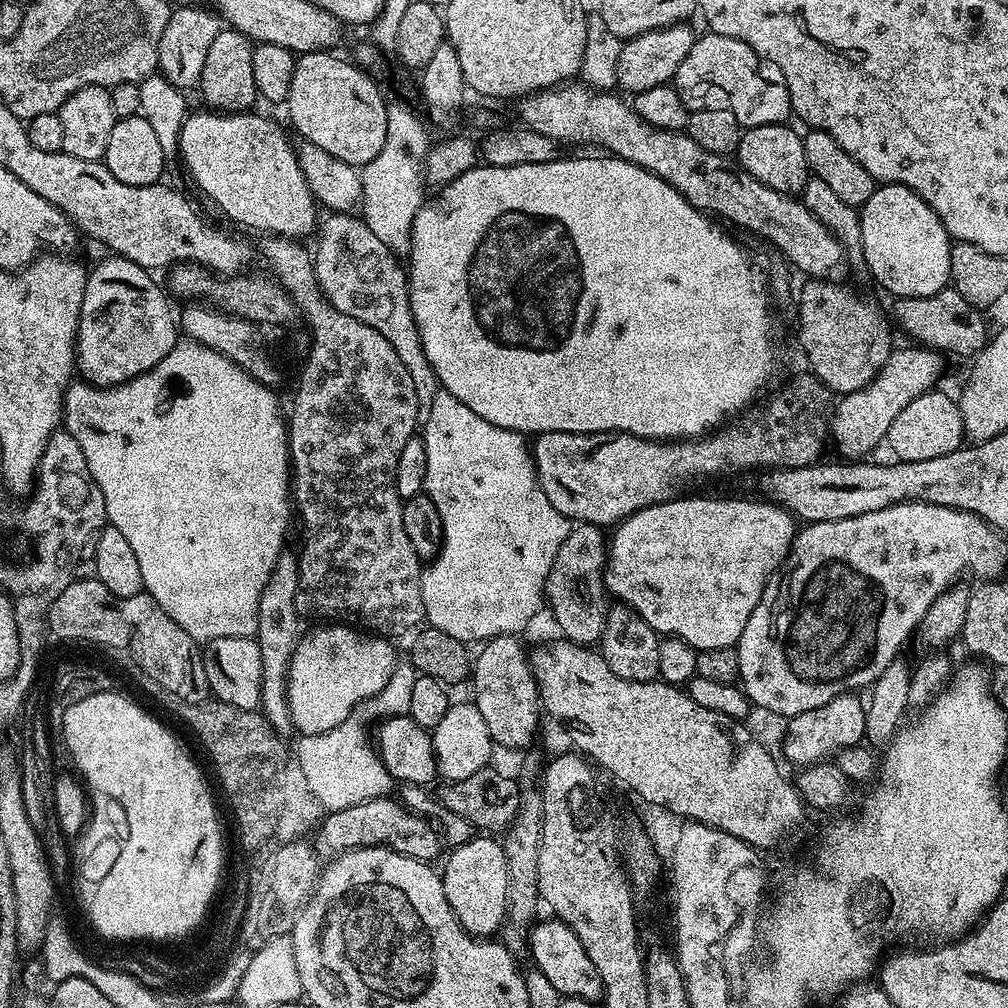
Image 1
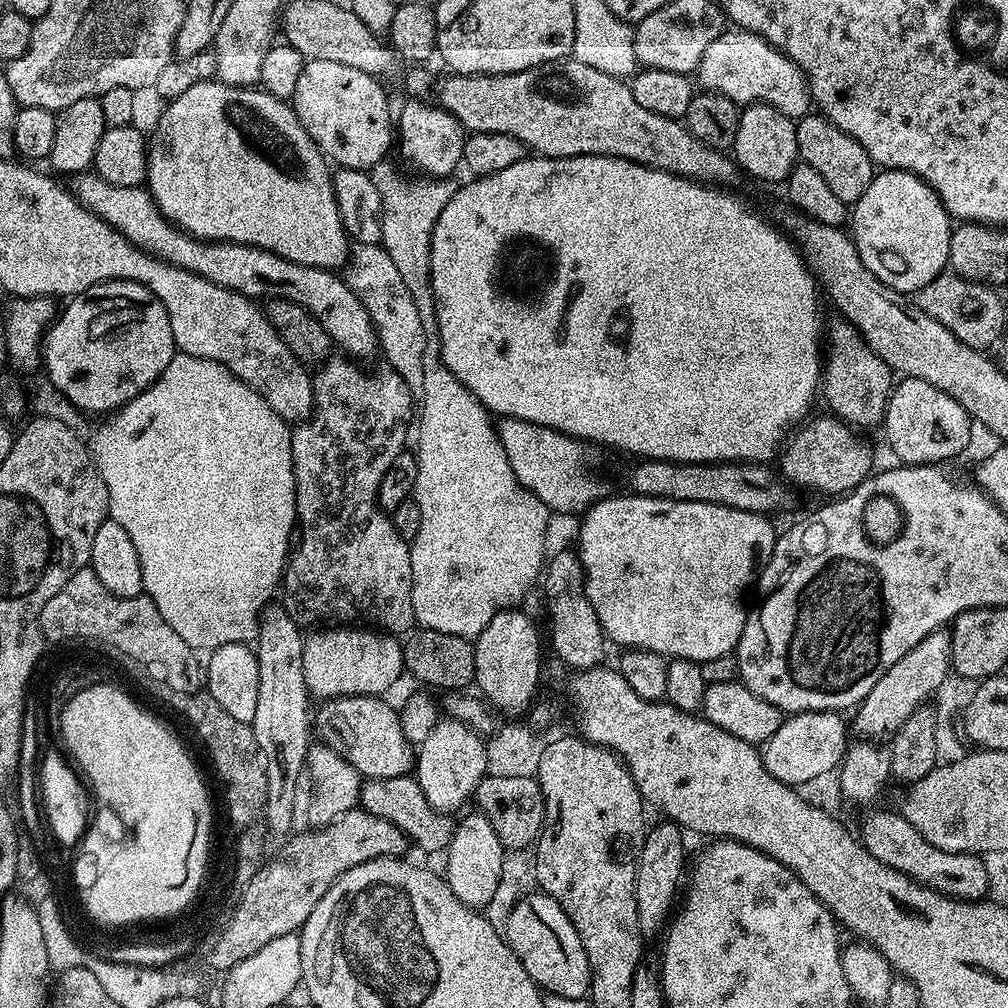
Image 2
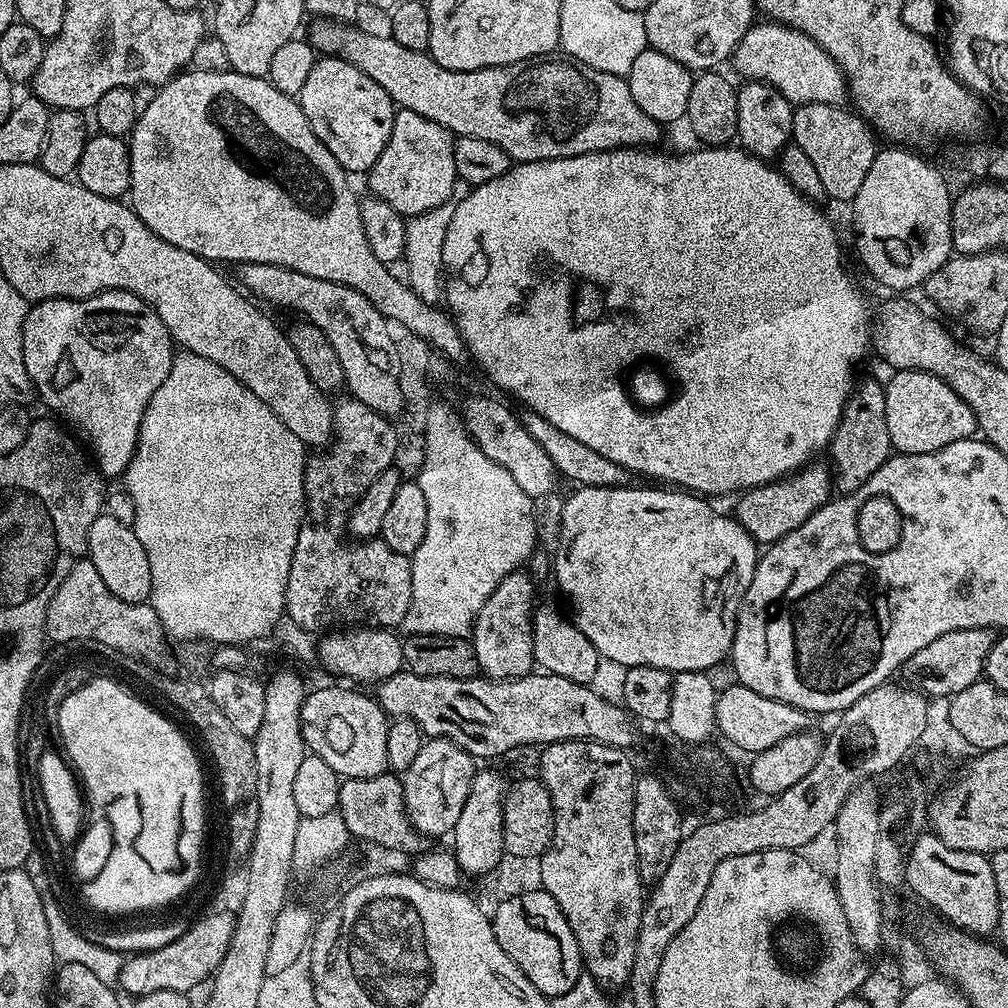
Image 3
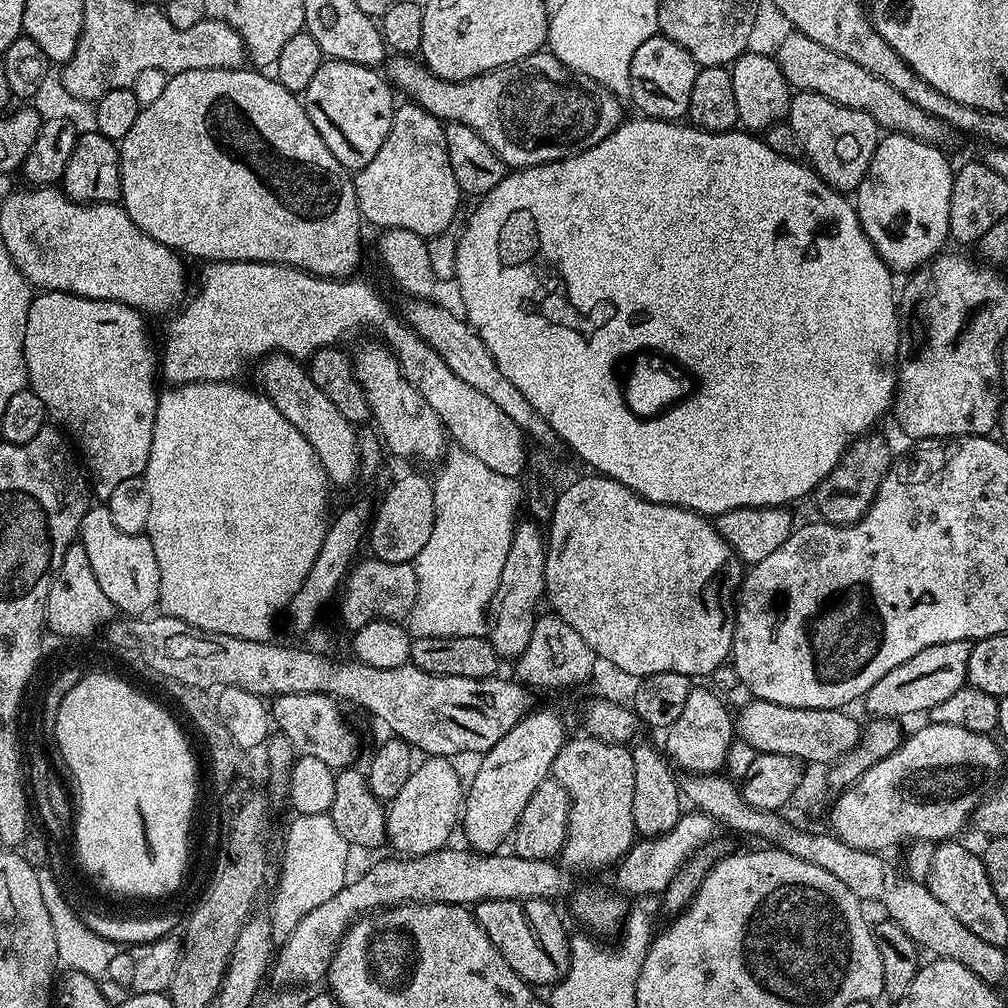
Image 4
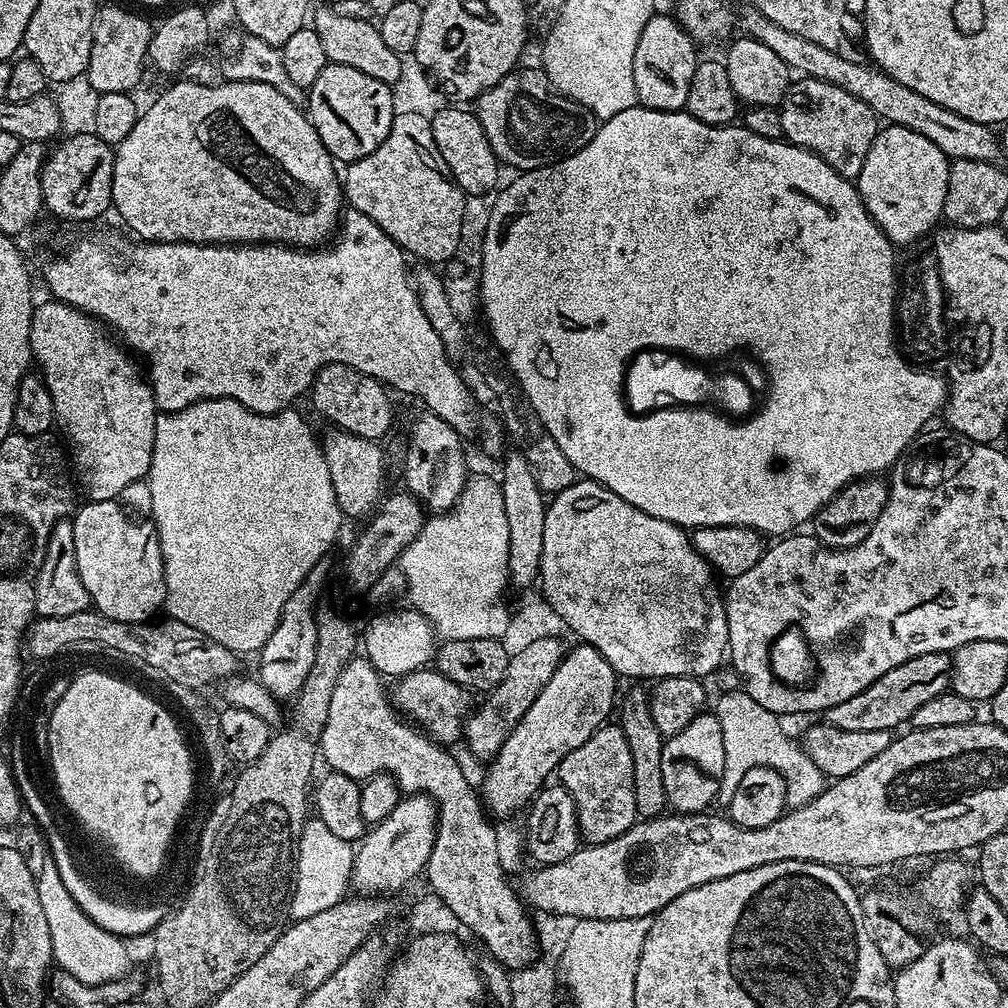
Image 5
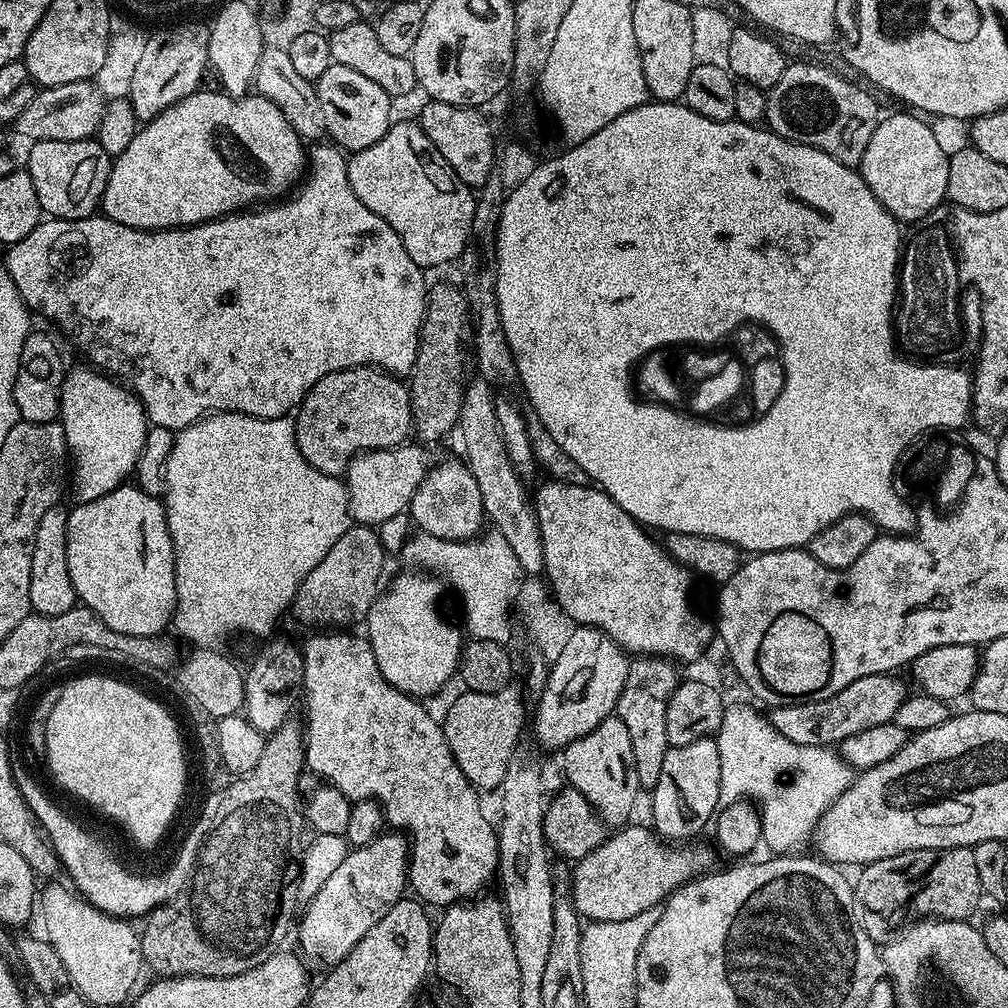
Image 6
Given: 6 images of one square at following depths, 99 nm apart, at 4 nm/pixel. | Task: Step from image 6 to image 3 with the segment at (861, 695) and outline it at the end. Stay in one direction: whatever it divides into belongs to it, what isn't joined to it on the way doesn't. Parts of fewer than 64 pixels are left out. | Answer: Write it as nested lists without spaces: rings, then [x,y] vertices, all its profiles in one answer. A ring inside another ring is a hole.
[[[970,628],[968,630],[950,630],[942,638],[934,638],[930,646],[922,646],[902,665],[899,675],[904,676],[903,683],[917,692],[923,692],[929,698],[958,695],[966,686],[984,676],[986,658],[994,646],[996,636],[991,628]]]

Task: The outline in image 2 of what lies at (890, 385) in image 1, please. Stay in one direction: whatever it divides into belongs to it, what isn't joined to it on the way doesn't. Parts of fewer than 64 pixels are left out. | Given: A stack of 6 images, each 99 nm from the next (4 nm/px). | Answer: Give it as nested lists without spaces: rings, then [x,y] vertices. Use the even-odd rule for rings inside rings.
[[[831,414],[823,415],[817,420],[809,419],[787,441],[779,457],[781,460],[778,472],[789,485],[797,489],[809,488],[812,492],[821,492],[824,498],[836,498],[851,492],[853,488],[857,488],[861,482],[868,479],[873,471],[872,448],[860,437],[863,435],[857,429],[850,427],[845,420],[839,420]]]

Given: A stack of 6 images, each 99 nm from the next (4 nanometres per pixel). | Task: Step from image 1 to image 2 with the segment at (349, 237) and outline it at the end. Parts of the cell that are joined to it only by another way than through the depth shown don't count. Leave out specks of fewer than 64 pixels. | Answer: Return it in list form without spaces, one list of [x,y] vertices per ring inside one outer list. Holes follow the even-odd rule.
[[[356,244],[351,249],[344,277],[370,314],[371,322],[376,328],[377,343],[387,358],[387,365],[395,369],[406,382],[413,401],[419,402],[423,393],[428,339],[420,323],[412,294],[395,268],[395,263],[391,261],[390,254],[381,245]]]

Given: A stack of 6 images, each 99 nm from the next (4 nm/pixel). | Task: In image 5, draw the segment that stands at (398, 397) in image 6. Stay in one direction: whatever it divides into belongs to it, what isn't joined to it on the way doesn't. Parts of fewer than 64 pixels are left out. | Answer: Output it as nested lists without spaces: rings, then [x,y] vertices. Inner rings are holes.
[[[331,364],[321,370],[310,389],[318,415],[325,416],[339,431],[375,441],[387,437],[392,428],[392,400],[388,395],[389,389],[379,380],[341,364]]]

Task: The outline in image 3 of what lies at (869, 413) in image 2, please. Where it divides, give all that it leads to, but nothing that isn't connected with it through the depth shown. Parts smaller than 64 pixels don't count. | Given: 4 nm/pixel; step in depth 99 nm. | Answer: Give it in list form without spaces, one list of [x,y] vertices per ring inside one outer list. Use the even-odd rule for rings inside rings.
[[[861,379],[852,389],[842,410],[836,432],[832,435],[830,453],[834,469],[834,488],[837,493],[857,492],[878,466],[882,466],[893,455],[890,434],[886,426],[886,398],[884,384],[876,380]],[[861,383],[861,384],[860,384]]]

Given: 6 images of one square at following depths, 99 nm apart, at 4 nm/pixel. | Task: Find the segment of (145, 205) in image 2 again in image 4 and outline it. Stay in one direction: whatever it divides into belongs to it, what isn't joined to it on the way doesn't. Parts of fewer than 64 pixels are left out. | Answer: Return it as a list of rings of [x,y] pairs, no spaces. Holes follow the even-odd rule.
[[[377,342],[358,349],[352,356],[352,369],[356,381],[366,394],[366,402],[372,411],[371,419],[376,420],[380,427],[379,435],[387,451],[389,448],[396,456],[409,456],[412,460],[435,465],[446,452],[444,423],[438,414],[434,414],[434,410],[430,410],[430,402],[426,402],[404,376],[391,348],[383,342]]]

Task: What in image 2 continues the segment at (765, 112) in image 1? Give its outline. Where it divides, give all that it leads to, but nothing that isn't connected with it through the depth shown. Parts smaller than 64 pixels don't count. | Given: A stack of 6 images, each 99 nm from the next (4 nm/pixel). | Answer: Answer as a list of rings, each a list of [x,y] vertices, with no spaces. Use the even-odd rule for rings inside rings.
[[[727,29],[714,42],[710,42],[697,68],[696,82],[703,91],[716,92],[720,96],[730,98],[735,104],[770,104],[795,120],[807,115],[812,106],[808,80],[801,68],[772,44],[766,43],[760,35],[744,29]]]

